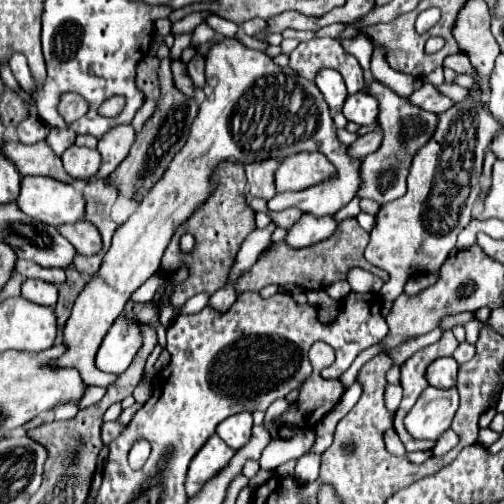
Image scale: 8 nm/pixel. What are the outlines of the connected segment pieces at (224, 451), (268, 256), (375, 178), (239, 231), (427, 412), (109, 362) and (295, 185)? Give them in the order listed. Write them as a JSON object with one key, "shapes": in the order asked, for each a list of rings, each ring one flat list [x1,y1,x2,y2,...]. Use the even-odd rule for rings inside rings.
{"shapes":[[[216,434,202,446,202,450,194,456,190,468,188,468,188,478,186,478,186,492,190,496,196,496,208,480,212,480,222,468,228,466,236,452,226,446,222,438]],[[346,218,338,224,338,230,330,238,326,238,326,240,314,244,314,246,308,246,308,248,292,248,288,244,272,242,258,256,258,260,246,272,242,272,240,278,234,282,236,294,258,292,260,288,264,288,268,284,276,284,276,286,294,284,294,286,300,286,304,290,324,290,338,280,346,280,350,268,368,270,368,272,380,276,386,282,388,274,384,270,372,266,364,258,364,248,368,244,368,238,370,238,368,232,364,228,360,228,356,218]],[[374,82,368,88,368,92,374,94,380,102,380,128,384,132,384,140,378,152,372,152,362,162,360,172,362,172,364,184,358,190,358,196,370,198,382,206,406,194,406,176,410,170,410,160,414,158,414,152,418,152,418,148,422,148,426,140,430,140,438,120,434,112,424,112,418,106,412,106,406,98,394,96,394,92,390,92,390,88,386,88,384,84]],[[226,162,216,168,216,182,218,188,212,194,212,204,204,204,194,212,192,220,186,220,182,228,178,228,176,236,171,238,168,248,166,248,161,264,160,272,176,272,181,267,187,267,190,270,188,278,180,284,174,286,170,294,170,306,180,308,188,298,208,292,214,294,216,290,224,288,228,284,228,276,232,270,232,264,236,260,236,254,244,242,244,238,256,230,254,222,254,210,248,206,246,200,246,176,244,176,244,166,238,162],[192,234,196,244,190,254,180,252,180,236]],[[428,386,412,410,406,414,406,430,414,438,424,440,438,440,442,432,446,432,452,424,454,412,458,408,458,390,448,388,440,390]],[[122,312,122,316,112,324,106,340,96,354,96,368,102,372,122,374,142,344,142,336,138,336,140,326,126,316,128,314]],[[298,152,294,156,284,158,276,172,274,184,276,192,304,190,312,184,322,182,324,178,334,174,334,164,320,152]]]}

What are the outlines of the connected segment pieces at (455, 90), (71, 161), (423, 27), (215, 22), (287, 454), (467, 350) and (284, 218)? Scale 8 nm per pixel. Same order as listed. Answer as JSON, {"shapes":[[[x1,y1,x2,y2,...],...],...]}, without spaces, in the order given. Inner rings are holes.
{"shapes":[[[440,84,438,86,438,92,440,94,444,94,444,96,448,96,448,98,452,98,454,102,458,102,458,100,466,100,466,92,468,92,468,88,460,88,460,86,456,86,456,84]],[[70,146,62,154,62,164,70,176,74,176,78,180,90,180,100,168,100,154,98,154,98,150]],[[429,8,418,15,416,19,415,28,420,34,427,32,430,28,438,23,441,18,439,9]],[[210,16,208,20,206,20,216,32,218,32,218,36,228,36,228,38,232,38,238,30,240,30,240,26,236,24,236,22,232,22,232,20,226,20,226,18,222,18,222,16]],[[296,430,290,440,272,440,260,456,260,468,276,468,278,464,284,464,284,460,300,458,308,452,308,448,314,446,314,440,314,430]],[[462,342,462,344,460,344,458,348,456,348,456,352,454,352,454,360,456,360,458,364,464,364,464,362,472,360,474,352,476,352,474,344,468,344,468,342]],[[286,208,286,210,282,210,282,212,268,212,268,214,272,216,272,220,274,220,280,228,292,228,292,226,300,220,302,210,298,210,298,208]]]}

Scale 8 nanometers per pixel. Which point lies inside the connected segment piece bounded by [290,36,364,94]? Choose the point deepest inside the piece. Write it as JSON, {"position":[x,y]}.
{"position":[309,57]}

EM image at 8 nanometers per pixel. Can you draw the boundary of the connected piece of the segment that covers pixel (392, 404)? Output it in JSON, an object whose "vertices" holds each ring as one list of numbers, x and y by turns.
{"vertices":[[388,384,386,386,386,408,390,412,396,412,402,400,402,388,398,384]]}

